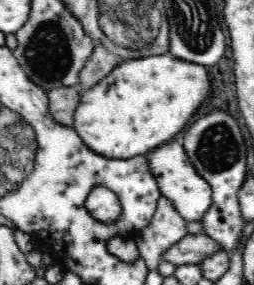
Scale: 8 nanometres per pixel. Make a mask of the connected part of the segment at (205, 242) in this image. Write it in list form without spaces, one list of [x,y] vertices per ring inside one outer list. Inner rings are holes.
[[[187,234],[163,253],[163,260],[173,266],[199,264],[207,255],[221,251],[219,243],[207,234]]]

